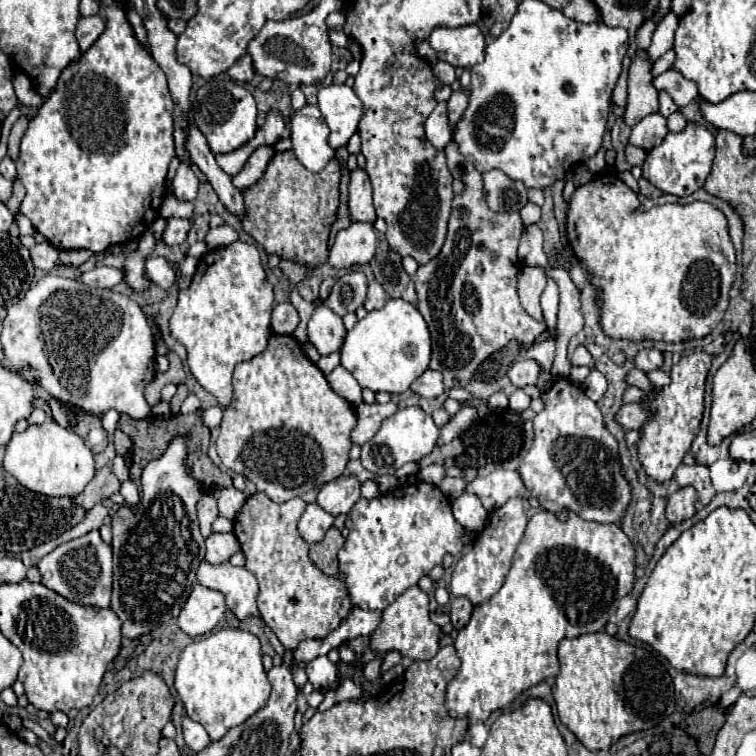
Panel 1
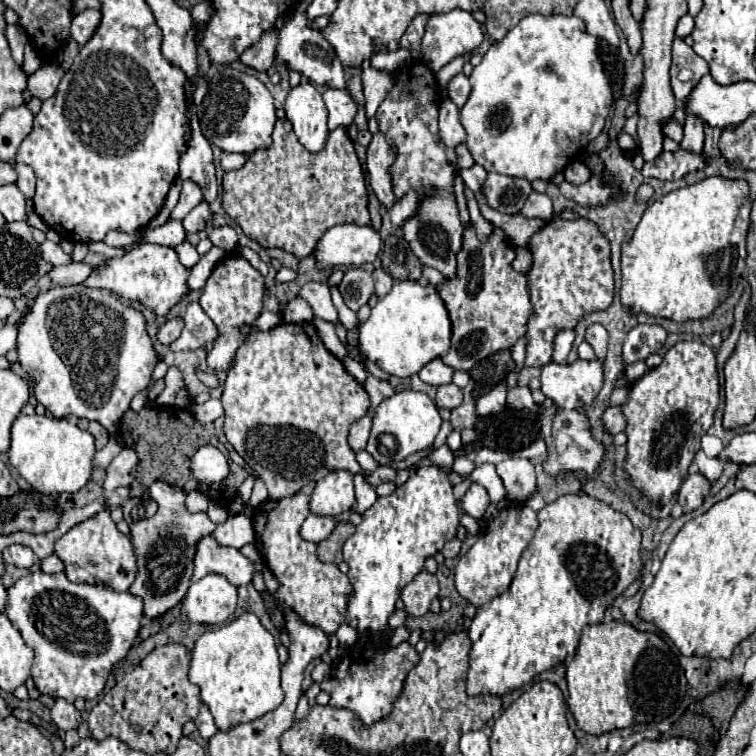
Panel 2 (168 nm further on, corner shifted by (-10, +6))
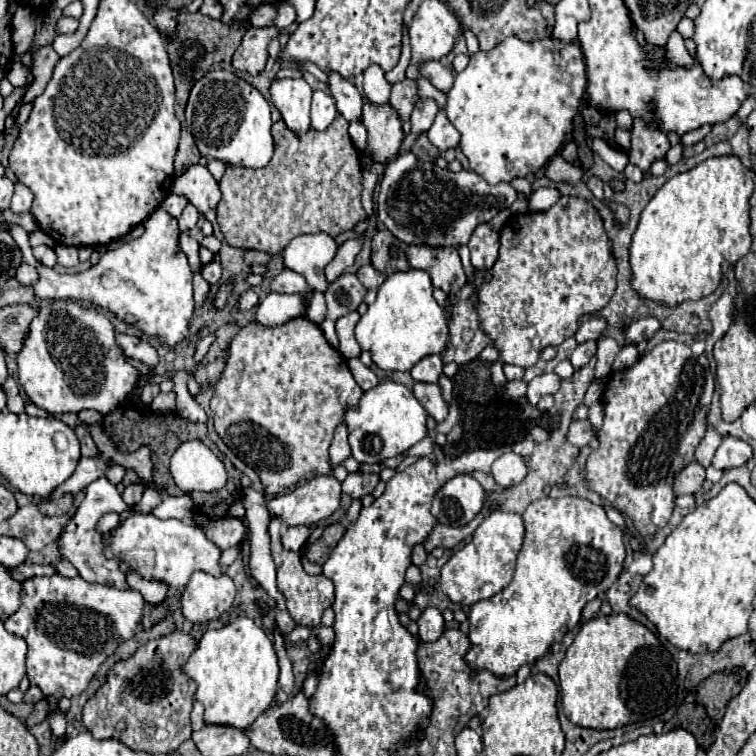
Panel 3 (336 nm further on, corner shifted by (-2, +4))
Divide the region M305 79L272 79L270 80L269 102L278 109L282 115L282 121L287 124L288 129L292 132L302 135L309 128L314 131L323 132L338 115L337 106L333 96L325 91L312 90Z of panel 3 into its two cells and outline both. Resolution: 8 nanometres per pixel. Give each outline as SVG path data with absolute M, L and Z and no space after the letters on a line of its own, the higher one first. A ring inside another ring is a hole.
M305 79L270 80L269 102L278 109L292 132L302 135L311 128L310 106L313 90Z
M313 90L310 106L311 129L323 132L338 115L337 106L333 96L325 91Z

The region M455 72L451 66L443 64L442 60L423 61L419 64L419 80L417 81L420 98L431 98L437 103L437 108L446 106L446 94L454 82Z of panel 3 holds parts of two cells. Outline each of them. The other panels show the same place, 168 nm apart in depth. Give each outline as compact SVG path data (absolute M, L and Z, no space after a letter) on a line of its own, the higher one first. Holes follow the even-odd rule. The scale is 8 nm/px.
M442 60L423 61L422 64L419 64L419 78L425 77L428 81L431 81L435 88L444 94L447 94L447 91L451 89L454 76L454 70L452 70L451 66L443 64Z
M420 77L417 81L418 95L420 98L431 98L437 103L437 108L444 109L446 106L446 94L440 92L435 88L431 81L428 81L425 77Z

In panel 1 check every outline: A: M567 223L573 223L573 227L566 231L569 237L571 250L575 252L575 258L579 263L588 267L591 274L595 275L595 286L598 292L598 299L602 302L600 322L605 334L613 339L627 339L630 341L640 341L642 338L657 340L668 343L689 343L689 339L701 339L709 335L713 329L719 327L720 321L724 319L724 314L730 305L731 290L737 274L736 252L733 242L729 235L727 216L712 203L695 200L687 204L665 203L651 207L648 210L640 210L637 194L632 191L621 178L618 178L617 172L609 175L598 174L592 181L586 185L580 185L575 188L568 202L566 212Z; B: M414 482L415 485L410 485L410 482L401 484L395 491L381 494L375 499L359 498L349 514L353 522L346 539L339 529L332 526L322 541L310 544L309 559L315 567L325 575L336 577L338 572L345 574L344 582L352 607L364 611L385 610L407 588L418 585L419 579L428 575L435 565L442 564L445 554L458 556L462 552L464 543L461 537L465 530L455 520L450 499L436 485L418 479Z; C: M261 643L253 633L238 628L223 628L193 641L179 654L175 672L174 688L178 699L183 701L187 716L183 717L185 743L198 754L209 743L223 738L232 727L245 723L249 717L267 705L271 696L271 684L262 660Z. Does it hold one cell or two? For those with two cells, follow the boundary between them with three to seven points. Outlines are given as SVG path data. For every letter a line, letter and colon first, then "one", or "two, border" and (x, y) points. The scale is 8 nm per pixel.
A: one
B: two, border (345, 539), (336, 552), (339, 571)
C: two, border (187, 716), (198, 722), (212, 739)

